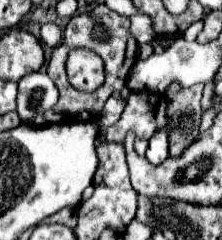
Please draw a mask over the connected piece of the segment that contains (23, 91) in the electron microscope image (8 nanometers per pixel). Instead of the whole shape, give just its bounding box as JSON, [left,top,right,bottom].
[18,72,58,120]

